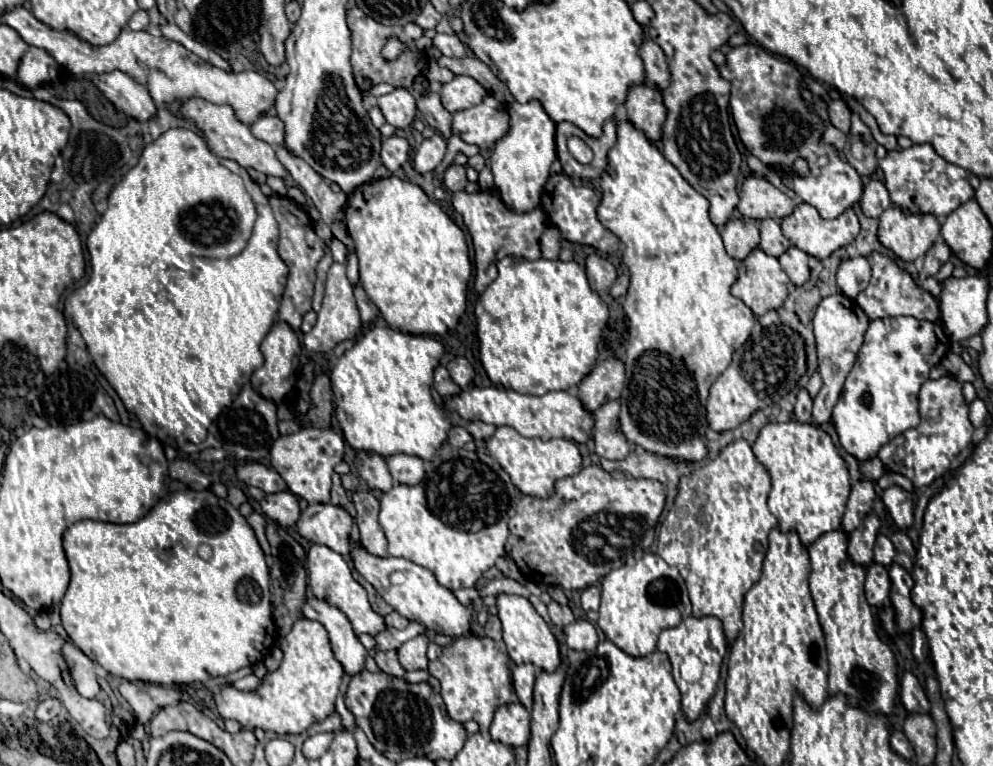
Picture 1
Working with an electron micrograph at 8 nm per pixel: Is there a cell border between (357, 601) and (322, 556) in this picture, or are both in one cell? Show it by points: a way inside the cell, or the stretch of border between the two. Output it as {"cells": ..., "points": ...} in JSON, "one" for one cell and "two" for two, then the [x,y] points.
{"cells":"one","points":[[348,604],[335,561]]}

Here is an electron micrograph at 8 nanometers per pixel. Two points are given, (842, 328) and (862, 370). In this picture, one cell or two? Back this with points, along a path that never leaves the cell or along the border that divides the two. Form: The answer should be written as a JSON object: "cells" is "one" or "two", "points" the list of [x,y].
{"cells":"two","points":[[831,421],[833,407],[837,404],[843,392],[843,385],[859,356],[859,349],[864,343],[864,336],[869,328],[870,320]]}

